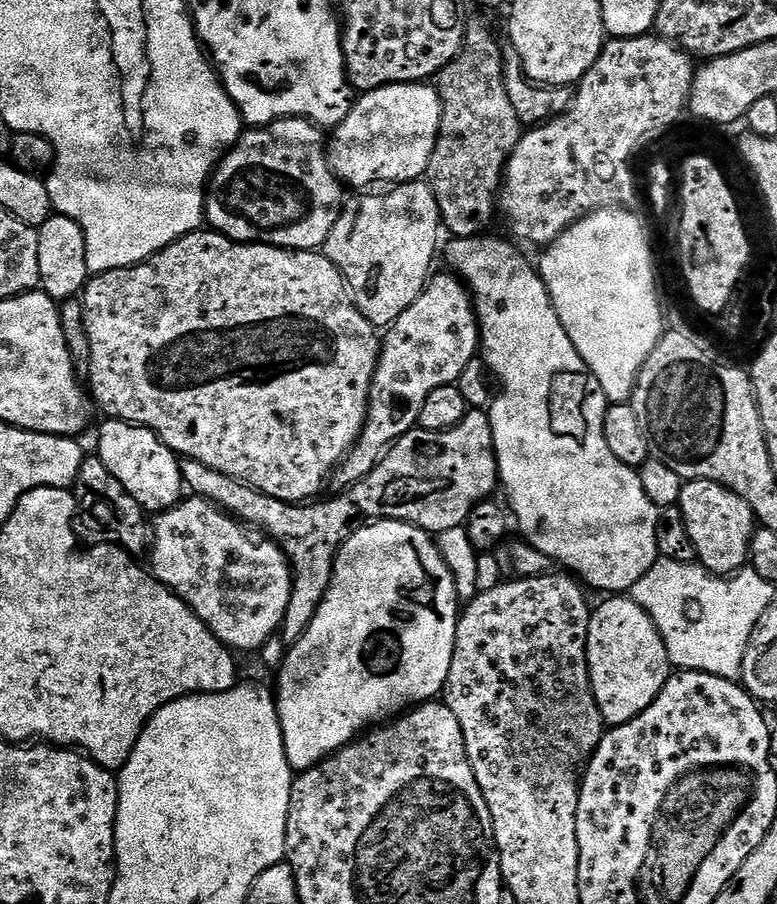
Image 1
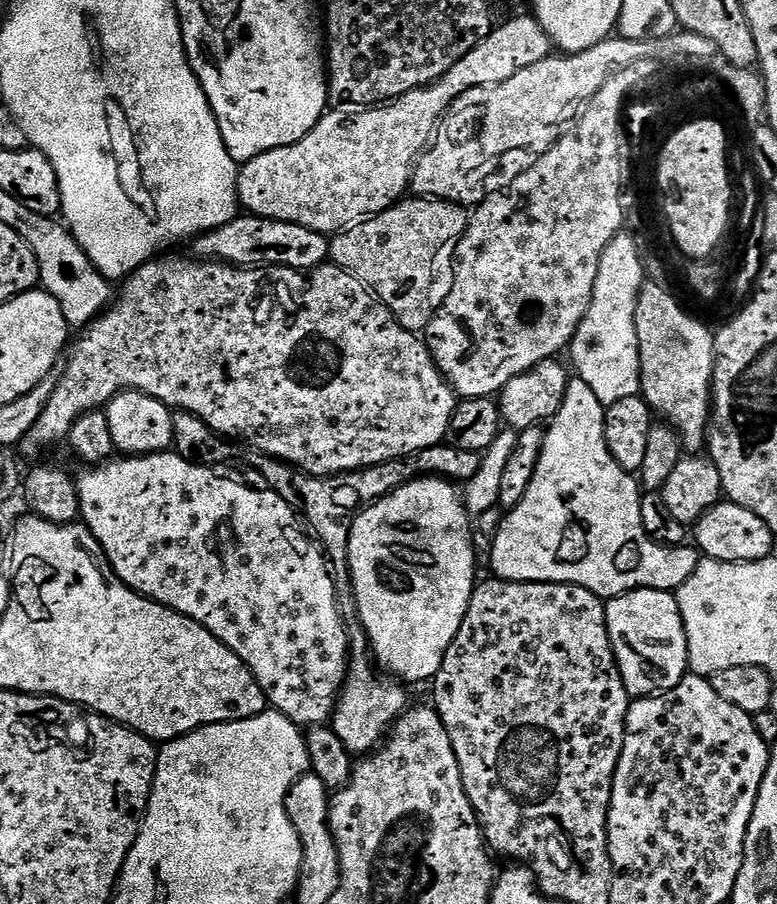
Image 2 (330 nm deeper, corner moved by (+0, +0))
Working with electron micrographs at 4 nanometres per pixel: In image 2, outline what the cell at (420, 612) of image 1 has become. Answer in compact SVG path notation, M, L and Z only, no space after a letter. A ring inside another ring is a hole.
M438 476L417 478L410 481L409 484L402 485L401 488L396 488L380 500L367 505L352 523L350 546L348 547L348 569L352 575L352 589L356 595L355 615L360 616L360 624L364 627L365 634L368 635L369 642L367 641L367 643L370 645L370 652L375 663L379 667L381 664L384 667L381 669L395 679L401 682L409 682L408 680L428 682L438 674L438 670L442 666L442 658L446 654L446 650L450 650L450 642L454 642L454 638L462 626L462 618L466 618L468 603L478 583L476 548L472 545L472 536L474 537L474 520L468 514L457 485Z

